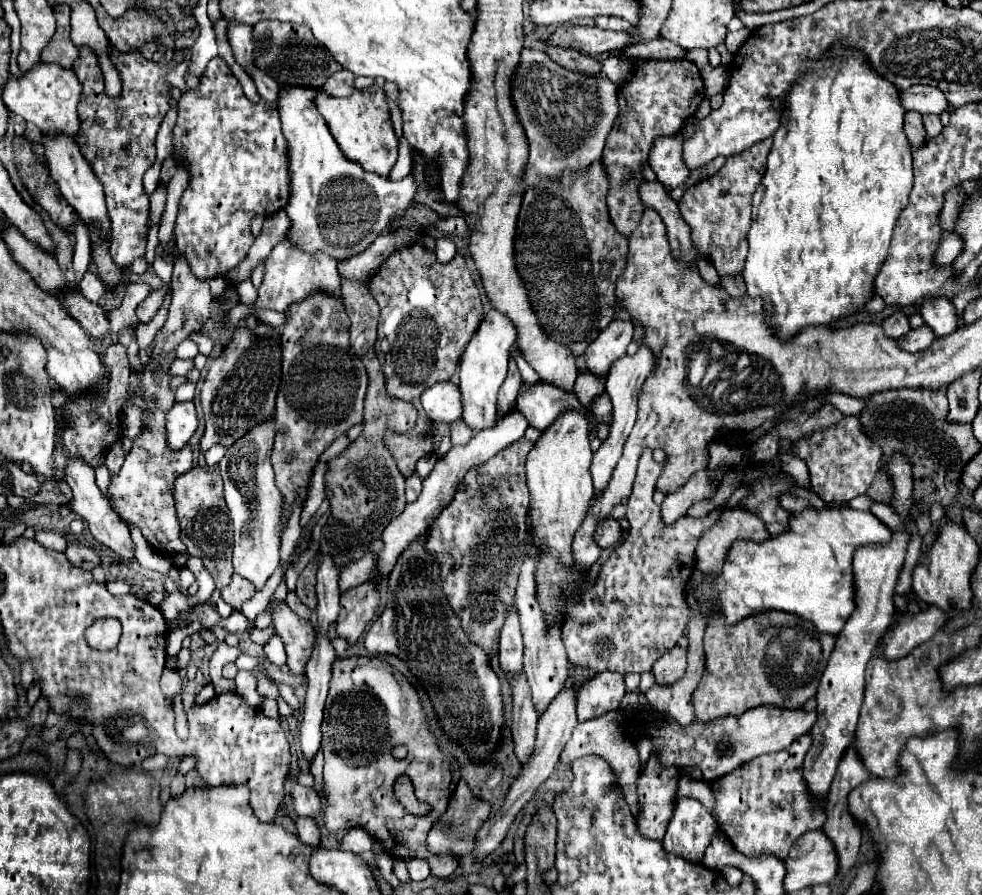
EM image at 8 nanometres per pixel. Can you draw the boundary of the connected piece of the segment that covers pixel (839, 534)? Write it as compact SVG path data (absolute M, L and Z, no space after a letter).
M851 506L835 508L807 508L799 514L791 514L789 528L763 542L737 540L727 552L727 558L719 574L703 574L703 584L699 586L697 602L703 606L705 614L713 618L717 612L725 616L725 624L737 624L739 620L767 610L785 610L813 622L821 632L839 634L843 630L851 610L853 600L853 578L851 578L851 554L863 544L883 544L889 542L891 530L875 518L871 512L853 510Z

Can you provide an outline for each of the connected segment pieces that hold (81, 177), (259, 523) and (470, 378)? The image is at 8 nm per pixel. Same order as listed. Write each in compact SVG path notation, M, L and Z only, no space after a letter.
M41 134L41 144L45 148L47 168L51 172L51 178L55 178L55 182L59 184L61 194L81 214L81 218L85 222L89 222L91 226L95 226L105 236L111 228L109 228L107 206L105 206L105 198L103 198L103 186L99 186L99 180L95 178L91 166L87 166L87 160L83 158L79 146L73 142L71 136L65 136L65 134L51 136L51 138L47 134Z
M273 420L259 430L251 430L231 446L219 462L225 482L225 502L231 510L235 540L233 540L233 566L235 572L261 590L273 570L279 566L279 538L283 532L283 496L275 486L275 474L271 466L271 450L275 438Z
M489 310L481 320L477 332L473 334L471 342L467 344L461 362L459 362L459 390L463 398L463 416L461 420L473 430L493 428L499 420L497 414L497 390L507 376L507 362L511 346L515 344L515 326L505 314L497 310Z

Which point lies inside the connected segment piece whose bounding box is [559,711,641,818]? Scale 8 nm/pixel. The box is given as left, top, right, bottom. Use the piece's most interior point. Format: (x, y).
(603, 736)

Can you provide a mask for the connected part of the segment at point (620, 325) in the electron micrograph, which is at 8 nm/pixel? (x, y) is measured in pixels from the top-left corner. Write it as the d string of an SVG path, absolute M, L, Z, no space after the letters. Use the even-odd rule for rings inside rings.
M613 320L585 350L585 366L595 376L605 376L611 364L625 356L633 340L633 324L629 320Z

